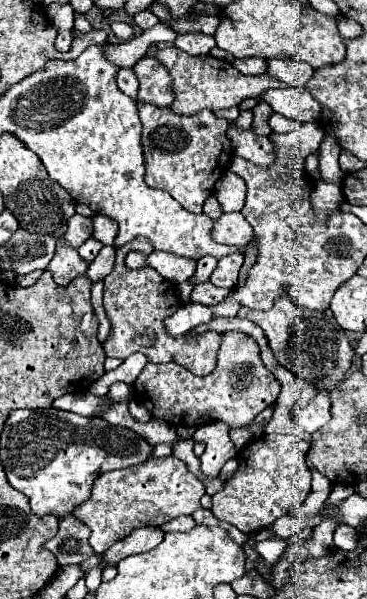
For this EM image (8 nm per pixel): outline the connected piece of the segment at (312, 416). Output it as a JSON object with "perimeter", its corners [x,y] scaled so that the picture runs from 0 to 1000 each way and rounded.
{"perimeter":[[[869,654],[826,684],[809,688],[804,701],[831,721],[853,725],[853,721],[875,718],[896,705],[896,698],[902,698],[896,681],[902,681],[896,661],[886,654]]]}

